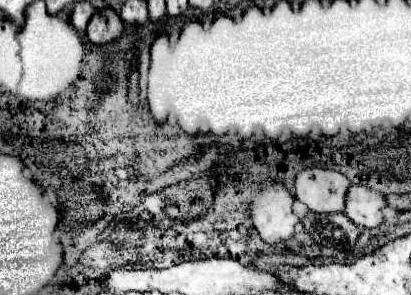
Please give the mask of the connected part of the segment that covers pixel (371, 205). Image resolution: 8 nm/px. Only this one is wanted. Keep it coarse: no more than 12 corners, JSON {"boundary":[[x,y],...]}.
{"boundary":[[351,186],[345,214],[359,228],[383,222],[385,196]]}

